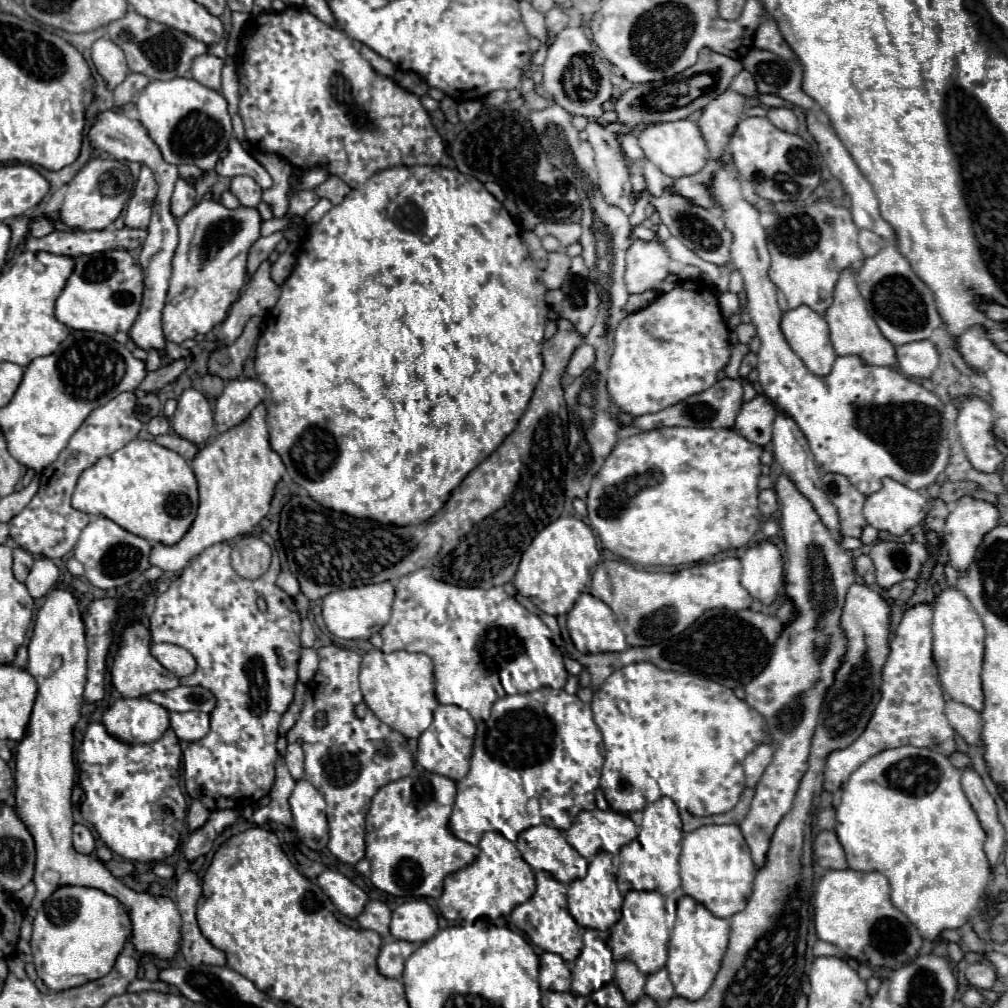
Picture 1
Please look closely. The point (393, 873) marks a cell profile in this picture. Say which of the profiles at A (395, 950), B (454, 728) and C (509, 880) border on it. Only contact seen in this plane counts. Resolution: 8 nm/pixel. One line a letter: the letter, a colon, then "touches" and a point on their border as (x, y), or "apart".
A: apart
B: touches (437, 774)
C: touches (456, 871)

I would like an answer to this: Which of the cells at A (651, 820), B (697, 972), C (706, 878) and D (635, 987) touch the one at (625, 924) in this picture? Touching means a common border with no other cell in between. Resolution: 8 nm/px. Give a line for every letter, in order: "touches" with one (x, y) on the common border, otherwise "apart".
A: touches (644, 890)
B: touches (666, 927)
C: apart
D: touches (634, 963)

